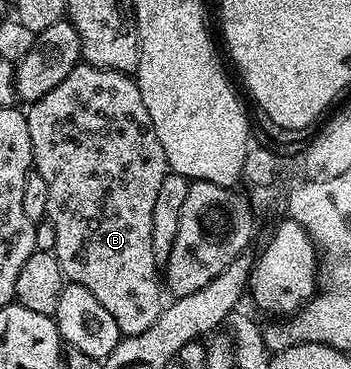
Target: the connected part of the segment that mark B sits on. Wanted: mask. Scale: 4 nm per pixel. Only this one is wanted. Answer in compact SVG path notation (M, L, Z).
M81 63L73 67L70 75L54 87L54 91L46 91L42 99L31 102L27 106L26 116L30 127L30 147L32 148L32 163L34 171L46 179L46 188L50 195L48 199L47 220L52 223L54 229L55 255L62 267L65 278L73 285L86 287L110 315L118 323L121 334L124 337L133 337L158 319L162 308L160 302L160 289L162 293L162 277L158 272L158 263L154 259L154 247L152 246L152 224L154 223L154 203L158 200L158 190L162 187L162 179L170 172L166 151L162 151L162 143L158 143L158 135L154 135L154 123L150 123L150 111L146 111L146 103L142 103L142 95L138 91L135 80L129 74L119 73L113 69L99 69L87 63Z

